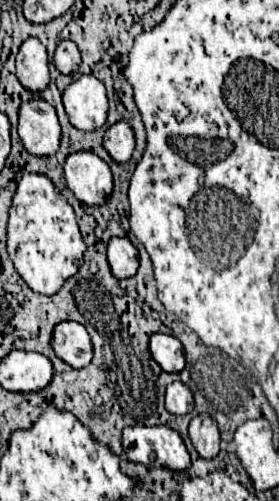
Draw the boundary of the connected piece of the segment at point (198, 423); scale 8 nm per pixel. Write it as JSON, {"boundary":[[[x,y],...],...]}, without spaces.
{"boundary":[[[209,414],[193,416],[189,424],[189,436],[201,458],[215,458],[219,454],[221,438],[219,438],[217,422]]]}

